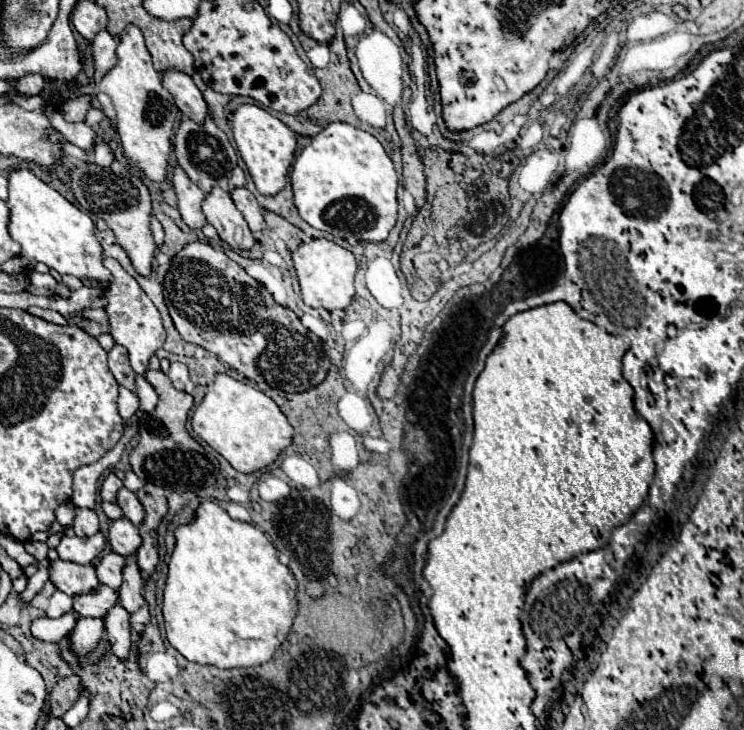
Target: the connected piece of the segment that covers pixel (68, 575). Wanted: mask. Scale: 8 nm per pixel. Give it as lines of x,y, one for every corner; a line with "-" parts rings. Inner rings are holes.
47,561
49,567
49,581
63,593
75,597
81,593
89,593
95,589
97,577
95,569
87,565
77,565
77,563
67,563
67,561

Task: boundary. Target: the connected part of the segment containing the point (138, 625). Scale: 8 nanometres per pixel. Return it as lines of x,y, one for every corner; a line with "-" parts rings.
143,605
137,613
133,613
133,617
131,617
129,621
131,621
131,627
133,627
135,631
143,629
143,627
149,623
149,611
147,611
147,605

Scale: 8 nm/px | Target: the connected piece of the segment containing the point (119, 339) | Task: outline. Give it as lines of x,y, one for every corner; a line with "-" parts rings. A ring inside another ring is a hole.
103,259
105,269
111,273
109,289
105,291
105,313
109,319
109,333
115,339
117,345
123,345
129,351
129,361
135,373
143,373
149,365
149,357
165,343
165,329
161,323
161,315
157,307
151,303
151,299
145,295
145,291
139,287
139,283
115,261
115,259

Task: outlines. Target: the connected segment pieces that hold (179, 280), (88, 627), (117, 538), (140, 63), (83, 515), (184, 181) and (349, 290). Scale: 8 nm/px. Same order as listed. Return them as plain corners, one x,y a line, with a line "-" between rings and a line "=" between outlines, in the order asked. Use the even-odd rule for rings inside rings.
189,241
183,245
183,249
173,257
163,279
163,297
175,329
185,341
201,347
207,343
207,349
211,349
219,359
231,363
231,367
253,383
267,383
271,387
289,383
289,393
299,393
319,385
329,371
329,359
323,353
321,339
305,329
291,309
275,303
265,285
249,277
243,267
209,243
=
79,615
75,627
69,633
69,649
77,657
87,657
97,649
101,637
103,637
103,617
=
117,519
109,523
109,531
107,531
107,541
111,545
111,549
119,555
131,555
137,551
137,547
141,545
141,537
139,531
125,519
=
129,25
117,39
117,65
97,83
97,91
107,93
117,111
117,133
127,161
137,165
145,179
163,181
171,153
173,129
181,117
169,91
161,87
159,73
145,49
143,33
=
75,509
75,521
73,521
75,535
93,537
99,531
99,519
95,511
91,509
=
175,165
173,167
173,177
171,177
175,195
177,195
177,209
183,217
183,221
191,229
201,229
205,225
205,215
201,211
201,203
205,199
205,193
185,175
185,171
=
311,239
309,243
301,243
301,247
297,247
291,257
305,305
315,309
323,307
331,311
331,309
345,309
353,301
355,295
353,277
357,271
357,261
349,249
327,239

